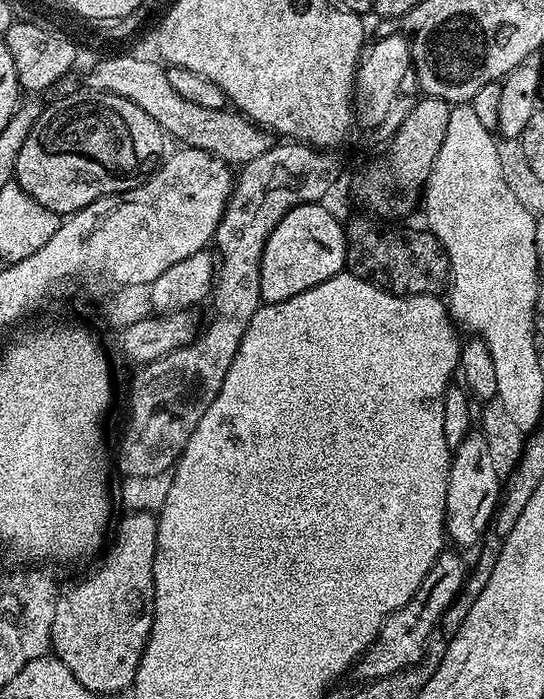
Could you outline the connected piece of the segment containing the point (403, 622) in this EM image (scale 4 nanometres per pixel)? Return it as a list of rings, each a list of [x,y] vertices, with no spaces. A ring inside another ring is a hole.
[[[456,550],[441,552],[434,566],[430,566],[430,574],[422,578],[422,586],[414,590],[414,598],[410,598],[406,606],[394,610],[394,614],[386,618],[382,630],[374,638],[372,645],[364,651],[364,655],[354,665],[354,673],[356,672],[360,682],[386,679],[395,672],[419,664],[423,659],[429,639],[441,623],[441,616],[464,588],[466,569],[464,570],[464,560],[459,555],[463,556]]]

